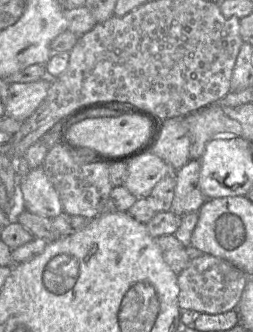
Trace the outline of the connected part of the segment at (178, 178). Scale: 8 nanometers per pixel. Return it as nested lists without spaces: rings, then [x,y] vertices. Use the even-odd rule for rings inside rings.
[[[190,160],[173,173],[176,186],[170,211],[178,216],[198,212],[208,200],[199,187],[200,169],[201,165],[198,160]]]

